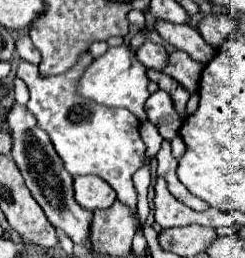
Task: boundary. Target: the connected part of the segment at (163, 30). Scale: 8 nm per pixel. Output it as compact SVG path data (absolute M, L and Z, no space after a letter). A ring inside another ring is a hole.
M161 21L155 25L157 33L171 45L175 45L177 49L185 51L191 59L207 65L213 59L213 49L211 45L207 45L203 41L203 37L199 35L197 29L189 27L189 25L175 25L175 23L167 23Z

